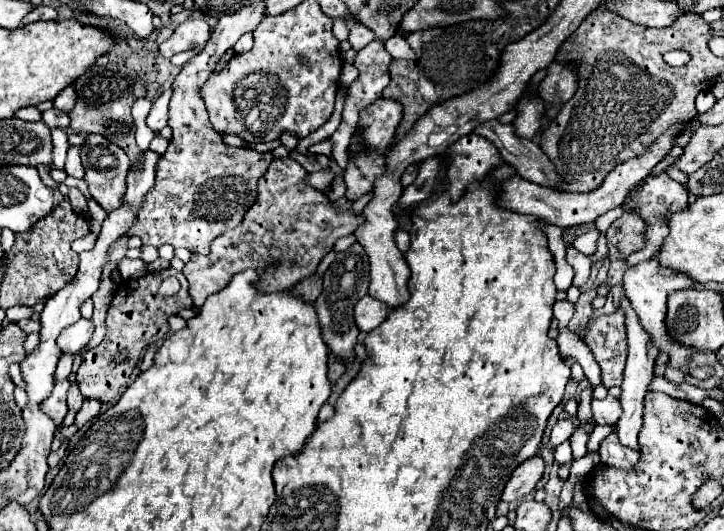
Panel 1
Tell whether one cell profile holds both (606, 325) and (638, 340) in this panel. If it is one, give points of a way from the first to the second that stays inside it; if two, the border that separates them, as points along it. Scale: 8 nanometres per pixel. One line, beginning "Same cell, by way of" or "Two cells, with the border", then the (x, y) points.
Two cells, with the border (619, 309), (621, 309), (625, 315), (624, 323), (625, 332), (627, 333), (628, 344), (628, 356), (624, 371), (624, 380), (621, 384), (621, 387)

